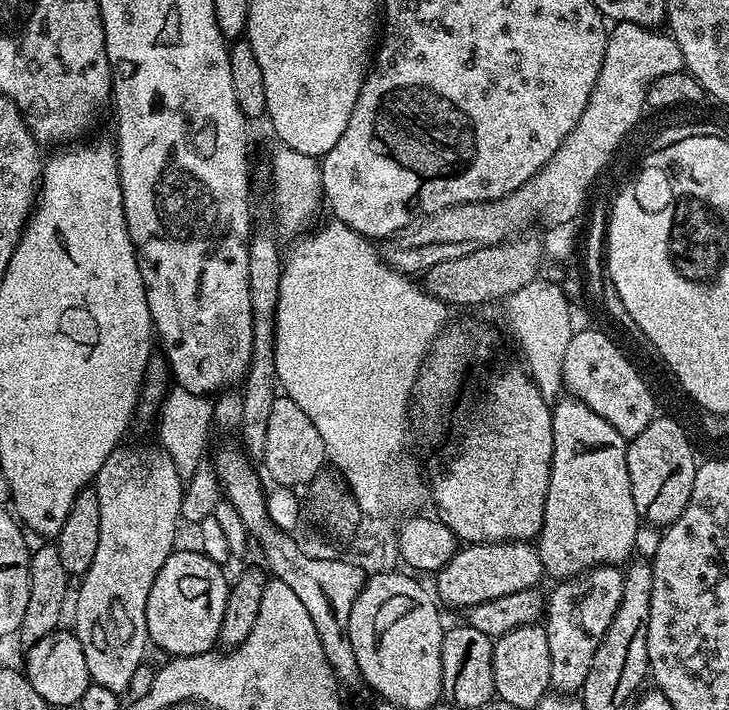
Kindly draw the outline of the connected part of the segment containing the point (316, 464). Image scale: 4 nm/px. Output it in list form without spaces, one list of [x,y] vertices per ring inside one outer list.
[[[277,395],[274,407],[270,410],[270,422],[266,425],[266,450],[262,457],[264,468],[273,485],[282,488],[299,489],[299,484],[311,485],[326,468],[326,457],[322,446],[322,434],[310,422],[302,406],[288,396]]]

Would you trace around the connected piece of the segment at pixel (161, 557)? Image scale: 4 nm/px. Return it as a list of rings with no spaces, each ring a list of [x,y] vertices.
[[[125,443],[123,446],[116,448],[110,454],[110,458],[106,458],[106,462],[102,462],[102,470],[98,470],[96,479],[94,481],[94,487],[96,493],[98,494],[98,514],[100,515],[100,525],[98,526],[98,551],[94,553],[94,562],[90,562],[90,570],[86,570],[82,579],[79,581],[80,589],[75,589],[74,592],[74,604],[76,600],[76,625],[74,625],[74,631],[78,642],[82,642],[82,654],[86,654],[86,666],[88,667],[88,675],[90,677],[91,683],[97,684],[98,686],[106,686],[106,690],[114,690],[117,694],[127,693],[128,687],[130,686],[130,678],[134,675],[134,670],[138,670],[140,664],[145,663],[146,656],[144,656],[144,647],[149,647],[150,641],[148,639],[148,631],[146,630],[146,598],[150,594],[150,586],[154,586],[154,578],[158,578],[158,570],[162,570],[162,562],[166,562],[166,558],[173,550],[177,547],[176,544],[176,527],[182,524],[180,507],[182,506],[185,481],[181,480],[178,476],[178,472],[175,469],[174,463],[170,460],[170,455],[168,455],[162,447],[154,446],[151,448],[148,444],[128,444]]]

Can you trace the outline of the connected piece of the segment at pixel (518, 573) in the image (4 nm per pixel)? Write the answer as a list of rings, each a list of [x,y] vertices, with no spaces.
[[[531,543],[464,544],[457,547],[447,566],[435,573],[434,592],[445,605],[448,603],[452,608],[467,610],[494,598],[502,598],[502,594],[537,587],[541,583],[540,576],[544,575],[539,551]]]

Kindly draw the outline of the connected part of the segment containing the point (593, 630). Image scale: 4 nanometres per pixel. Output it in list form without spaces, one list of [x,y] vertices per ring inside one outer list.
[[[601,564],[599,568],[589,568],[579,576],[561,579],[560,584],[546,596],[546,607],[542,627],[550,642],[550,682],[551,691],[556,694],[576,694],[583,689],[586,674],[594,666],[594,654],[602,646],[610,622],[622,602],[623,571],[614,564]]]

